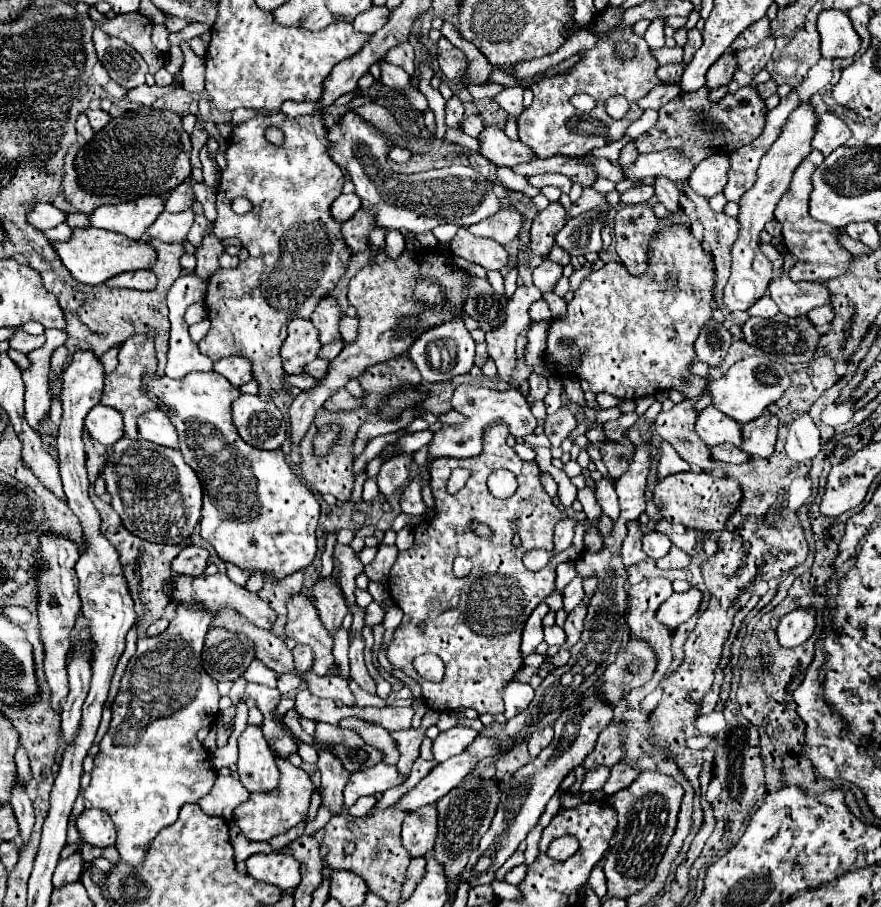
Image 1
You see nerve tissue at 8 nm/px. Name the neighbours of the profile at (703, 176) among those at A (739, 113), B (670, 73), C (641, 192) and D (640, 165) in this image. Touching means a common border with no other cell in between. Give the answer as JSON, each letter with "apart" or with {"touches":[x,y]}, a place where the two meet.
{"A":{"touches":[710,155]},"B":"apart","C":"apart","D":{"touches":[691,171]}}

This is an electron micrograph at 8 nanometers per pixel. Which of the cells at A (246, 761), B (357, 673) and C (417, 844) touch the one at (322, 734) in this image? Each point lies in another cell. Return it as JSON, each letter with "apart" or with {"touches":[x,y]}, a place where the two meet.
{"A":"apart","B":"apart","C":"apart"}

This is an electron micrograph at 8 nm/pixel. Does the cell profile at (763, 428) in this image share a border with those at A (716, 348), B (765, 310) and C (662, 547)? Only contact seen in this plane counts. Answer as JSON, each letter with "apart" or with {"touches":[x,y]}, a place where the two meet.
{"A":"apart","B":"apart","C":"apart"}

